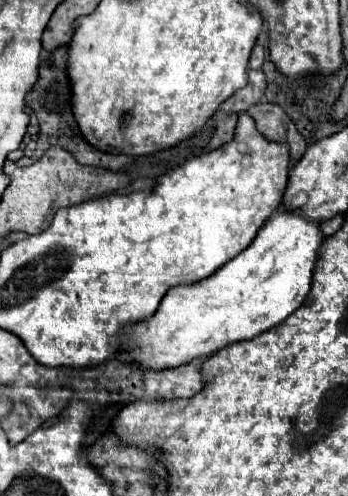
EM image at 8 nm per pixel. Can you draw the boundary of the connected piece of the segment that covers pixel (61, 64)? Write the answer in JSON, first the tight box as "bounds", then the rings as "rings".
{"bounds":[17,47,133,171],"rings":[[[59,47],[53,55],[51,55],[51,65],[41,63],[39,69],[39,79],[35,83],[35,87],[31,89],[29,97],[27,97],[27,105],[37,113],[39,119],[39,141],[37,141],[37,151],[33,153],[33,157],[23,157],[17,161],[19,167],[23,165],[31,165],[35,163],[41,155],[45,147],[63,147],[67,151],[71,151],[79,163],[83,165],[93,165],[93,167],[105,167],[105,169],[113,169],[113,171],[121,171],[125,167],[129,167],[133,163],[133,157],[129,155],[111,155],[111,153],[103,153],[97,147],[93,147],[89,141],[85,141],[85,137],[79,131],[79,125],[75,121],[75,115],[71,111],[71,81],[67,77],[67,47]]]}

